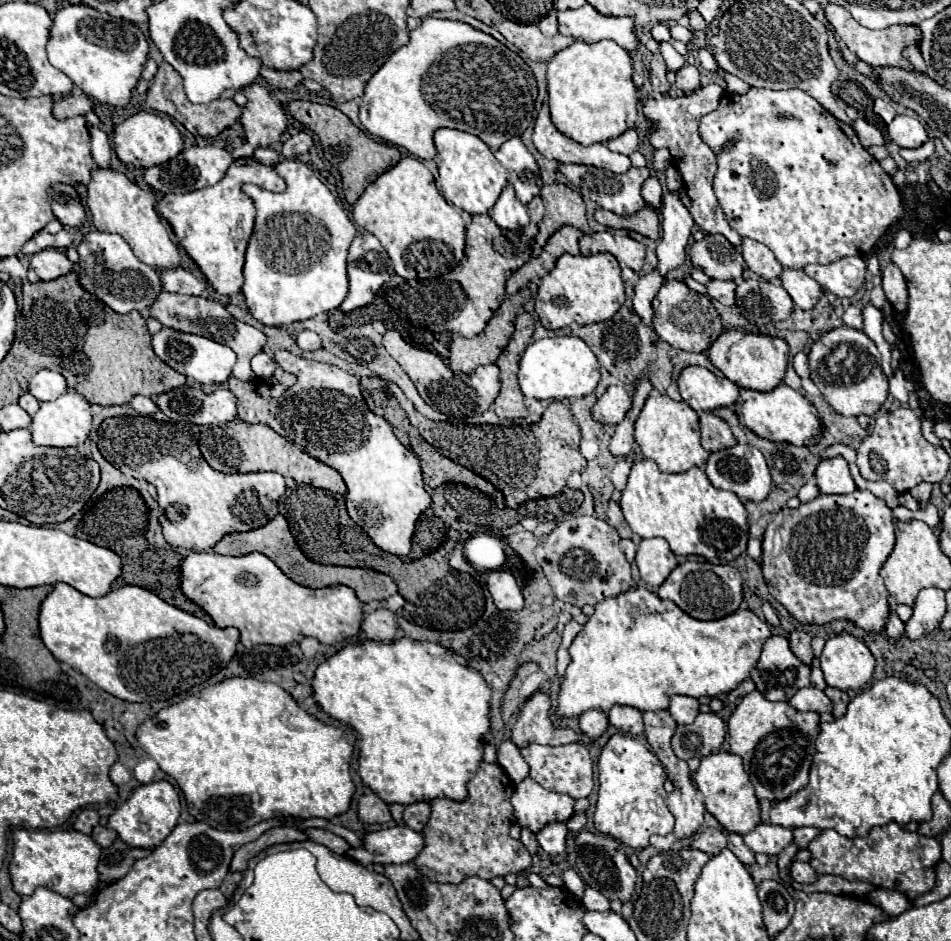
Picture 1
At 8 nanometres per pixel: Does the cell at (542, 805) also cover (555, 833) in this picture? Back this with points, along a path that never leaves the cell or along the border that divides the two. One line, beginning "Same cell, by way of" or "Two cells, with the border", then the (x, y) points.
Two cells, with the border (536, 833), (538, 833), (542, 828), (547, 827), (548, 824), (566, 823)

